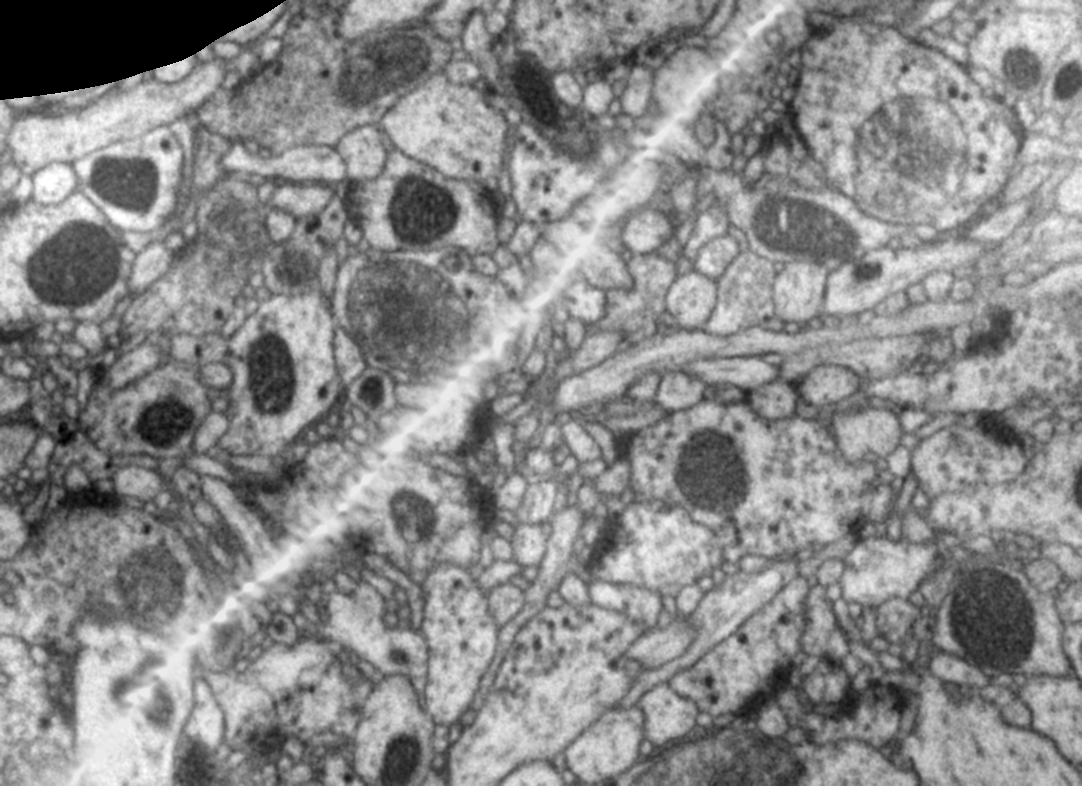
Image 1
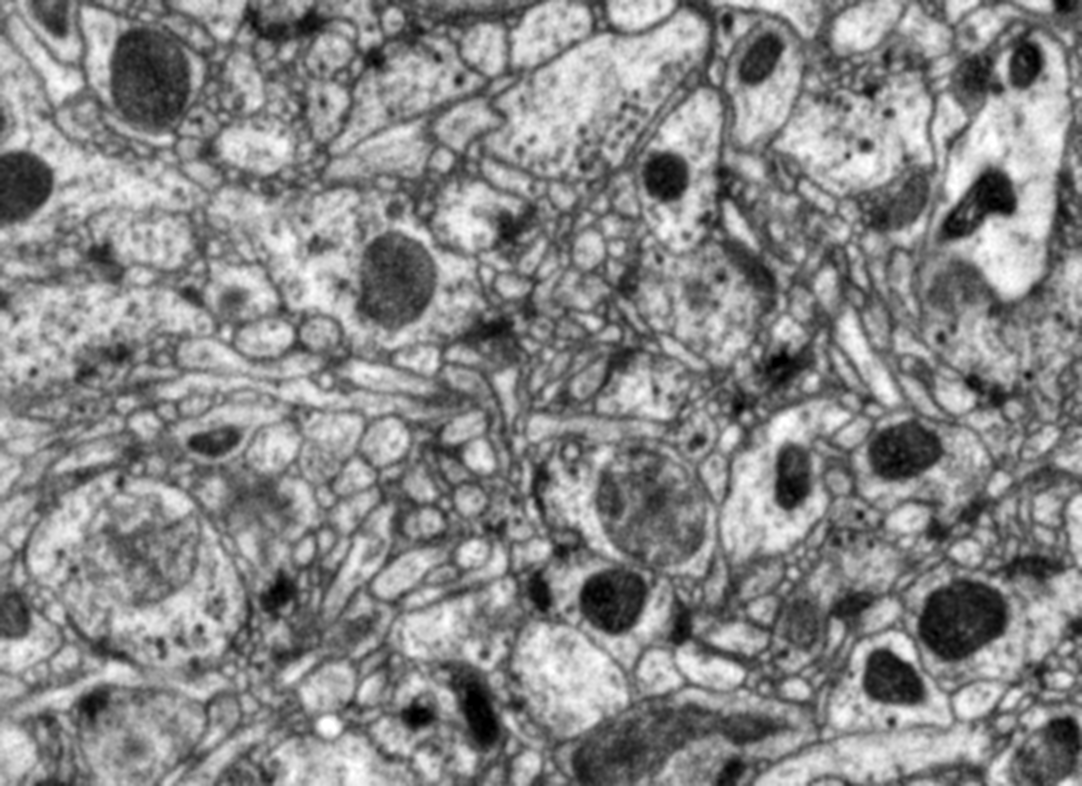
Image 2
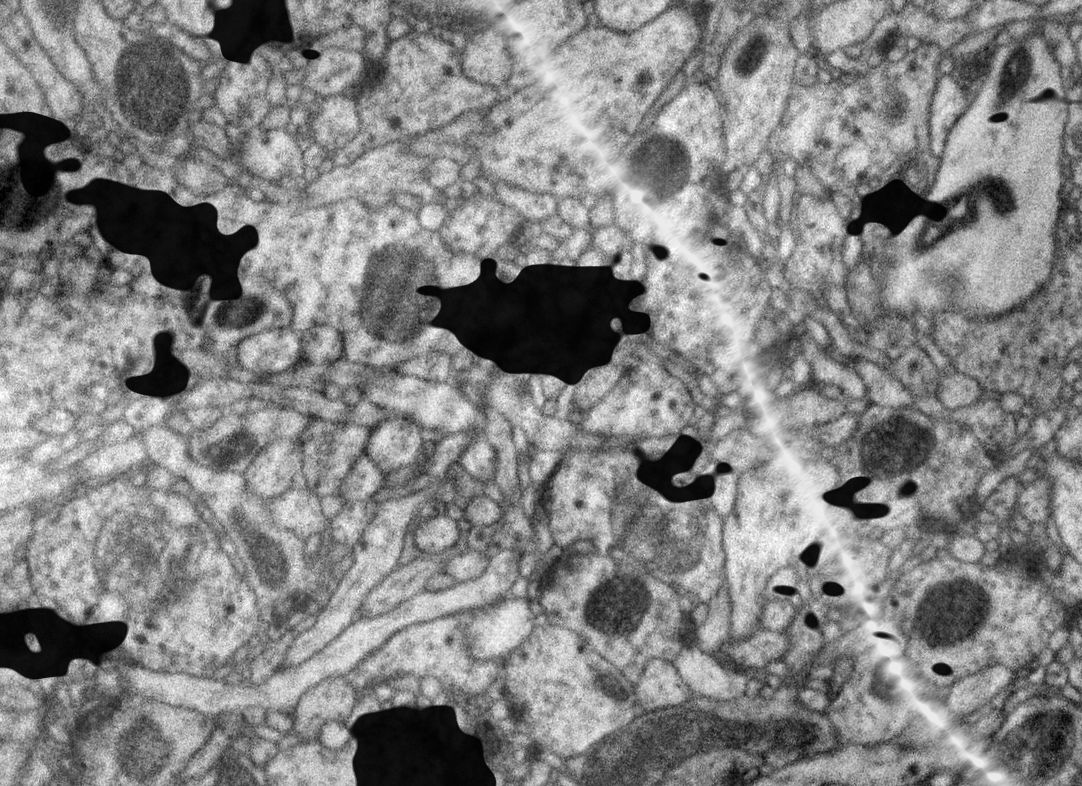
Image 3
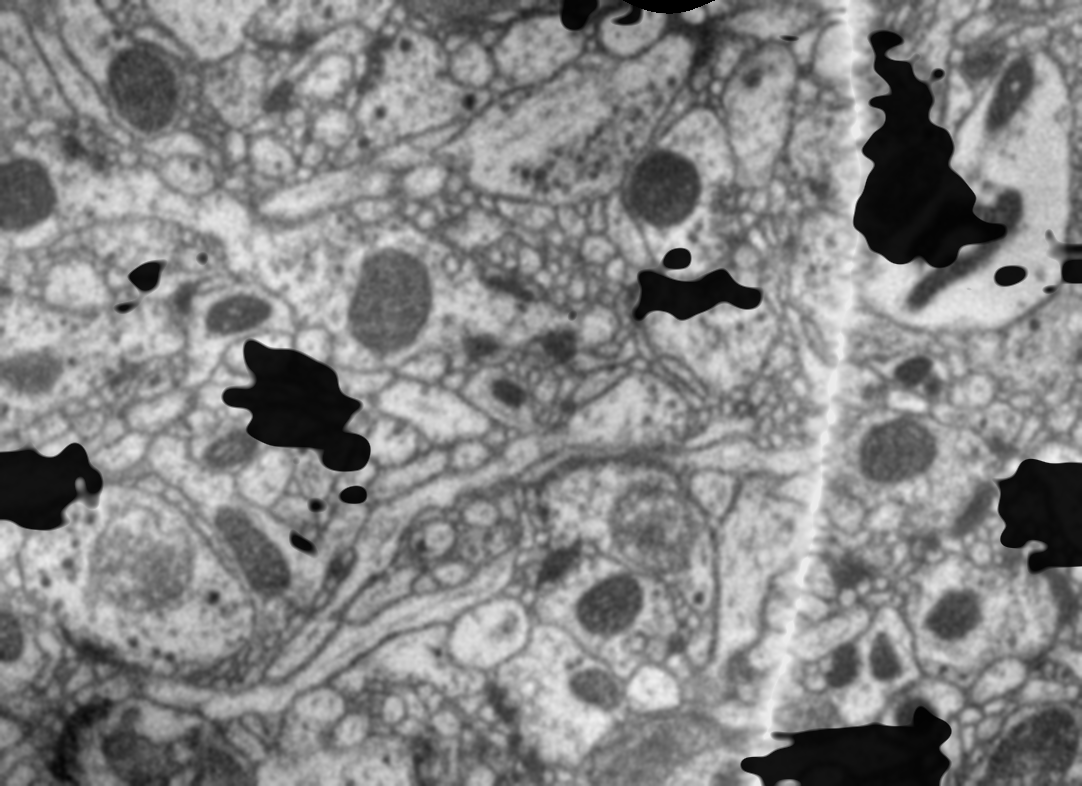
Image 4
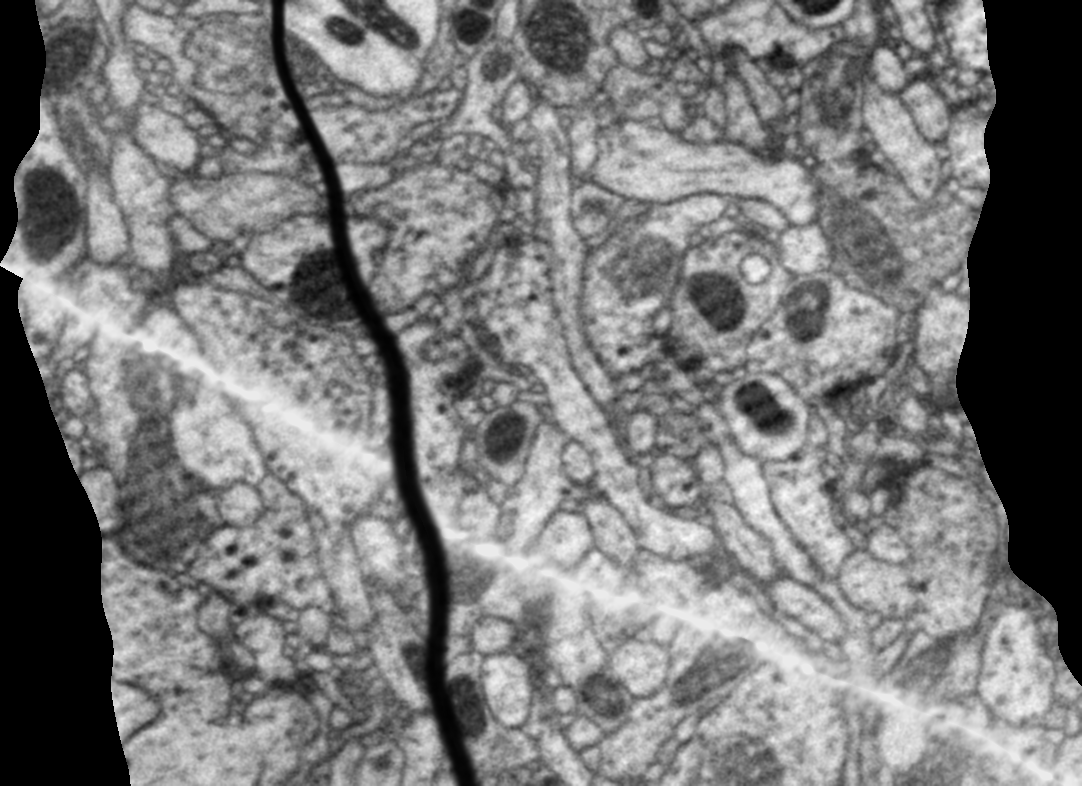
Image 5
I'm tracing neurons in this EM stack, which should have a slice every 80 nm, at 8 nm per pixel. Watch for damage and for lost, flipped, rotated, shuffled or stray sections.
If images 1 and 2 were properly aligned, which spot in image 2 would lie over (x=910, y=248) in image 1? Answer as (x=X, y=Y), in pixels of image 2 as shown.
(x=159, y=455)

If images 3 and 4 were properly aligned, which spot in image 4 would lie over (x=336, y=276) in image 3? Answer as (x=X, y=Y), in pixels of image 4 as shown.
(x=330, y=277)

